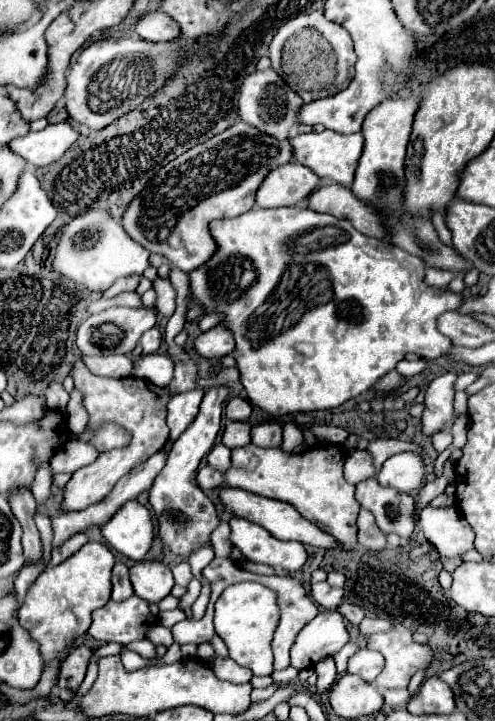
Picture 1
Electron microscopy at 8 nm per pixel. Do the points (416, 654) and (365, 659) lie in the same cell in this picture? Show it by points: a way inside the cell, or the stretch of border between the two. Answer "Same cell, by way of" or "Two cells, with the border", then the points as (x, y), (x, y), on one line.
Two cells, with the border (364, 645), (368, 649), (379, 651), (385, 659), (384, 668), (376, 677), (375, 684)

